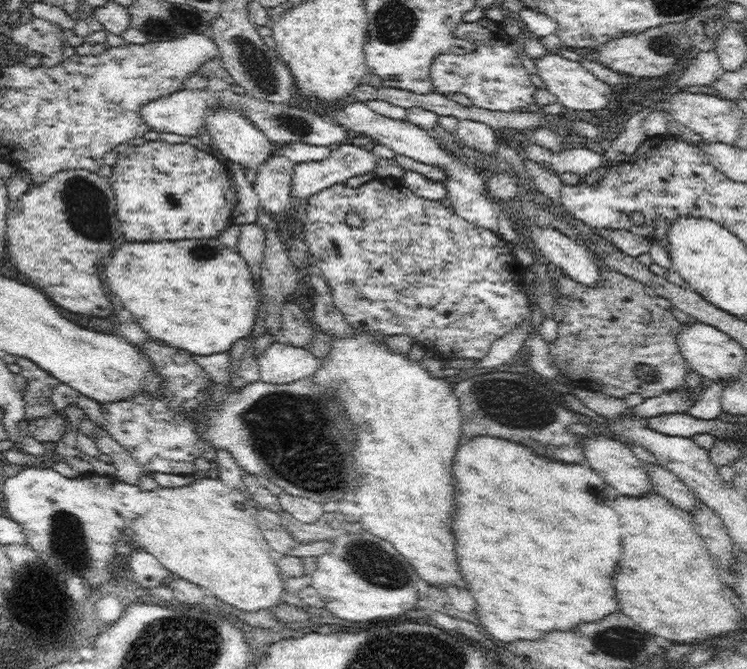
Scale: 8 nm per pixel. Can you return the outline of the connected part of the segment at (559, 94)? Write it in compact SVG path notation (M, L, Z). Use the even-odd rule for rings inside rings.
M550 53L533 60L537 66L537 74L542 78L546 88L556 95L557 100L567 111L573 113L576 110L602 110L612 102L614 90L608 83L602 82L590 73L580 61L571 61Z

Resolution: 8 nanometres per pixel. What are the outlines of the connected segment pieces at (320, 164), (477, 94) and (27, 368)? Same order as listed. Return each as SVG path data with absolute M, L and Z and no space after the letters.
M340 143L338 148L331 150L330 156L324 160L300 162L294 166L293 196L295 199L309 200L314 194L332 186L343 184L352 176L360 176L376 168L376 158L371 147L356 146L351 143Z
M526 6L518 14L520 20L524 22L524 30L521 30L520 37L515 38L504 31L501 23L488 17L482 16L477 22L460 23L458 28L468 32L470 36L468 40L476 43L476 50L461 55L437 54L429 70L433 91L444 96L464 94L470 98L474 106L494 112L512 112L522 110L522 108L533 108L537 88L518 56L523 51L528 30L530 34L544 38L544 36L555 34L557 24L547 14L536 12Z
M16 357L12 360L21 368L19 373L26 379L26 386L23 388L25 420L32 422L36 418L46 418L57 412L50 398L59 380L27 358Z

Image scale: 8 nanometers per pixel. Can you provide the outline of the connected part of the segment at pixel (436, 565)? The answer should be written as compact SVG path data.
M358 333L356 336L348 336L348 338L332 337L332 350L326 358L322 359L324 364L314 372L311 377L314 383L322 389L334 390L334 395L338 397L340 408L344 406L346 414L350 416L350 420L354 424L360 424L360 434L356 440L356 450L354 450L354 458L356 458L356 471L362 475L363 480L356 488L356 492L352 499L356 502L360 510L360 522L365 530L371 532L378 538L388 540L393 547L405 557L405 559L414 567L417 577L427 582L435 588L466 588L468 584L464 582L460 568L458 568L458 558L456 558L456 544L454 544L454 534L452 534L452 520L456 514L456 478L454 478L454 458L458 452L462 438L462 413L460 412L460 401L453 395L453 389L444 376L430 376L424 368L421 361L412 361L407 354L399 352L390 352L387 346L383 344L383 340L388 337L385 334L366 334Z

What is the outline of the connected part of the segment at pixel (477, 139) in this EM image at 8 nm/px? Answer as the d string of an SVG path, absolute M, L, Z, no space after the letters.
M462 119L458 120L454 133L461 146L466 146L481 154L495 154L499 139L491 126Z

